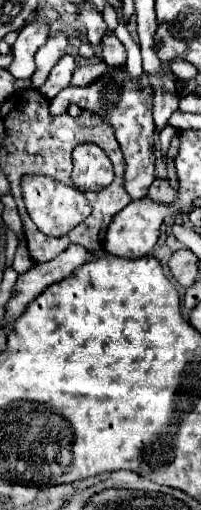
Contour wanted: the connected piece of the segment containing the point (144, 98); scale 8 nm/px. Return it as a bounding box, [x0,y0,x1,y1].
[49,72,155,200]

